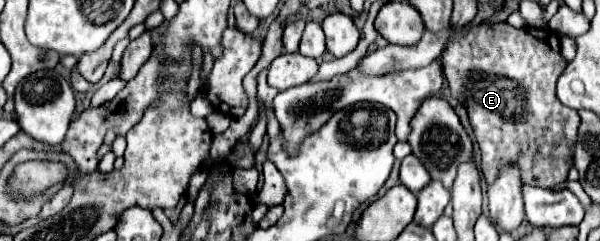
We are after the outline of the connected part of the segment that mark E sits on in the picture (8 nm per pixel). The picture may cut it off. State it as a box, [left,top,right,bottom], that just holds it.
[442,23,580,185]

